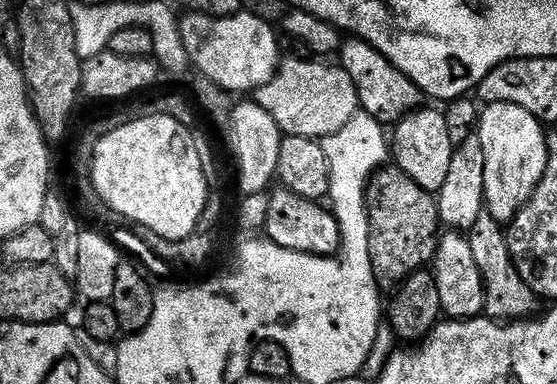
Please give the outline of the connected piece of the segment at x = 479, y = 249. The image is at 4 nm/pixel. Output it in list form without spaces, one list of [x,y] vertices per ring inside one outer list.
[[[481,212],[480,218],[474,223],[472,229],[467,230],[466,236],[470,247],[474,251],[474,259],[484,273],[484,299],[483,316],[489,319],[528,319],[537,312],[538,298],[532,288],[525,281],[516,276],[512,263],[512,256],[508,250],[508,238],[505,230],[488,214]]]

